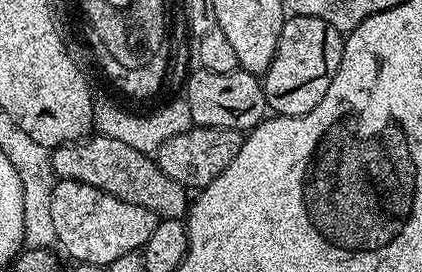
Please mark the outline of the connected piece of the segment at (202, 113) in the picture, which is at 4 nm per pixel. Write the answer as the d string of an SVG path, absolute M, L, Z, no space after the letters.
M194 69L186 79L184 97L188 101L188 109L192 109L192 121L199 127L249 133L268 115L262 79L241 69L232 73L212 73Z

